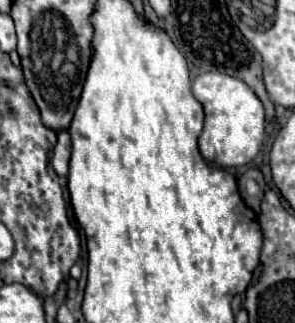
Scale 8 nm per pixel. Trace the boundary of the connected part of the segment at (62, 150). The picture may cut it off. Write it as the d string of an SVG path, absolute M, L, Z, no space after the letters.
M60 129L58 131L58 143L54 147L54 157L52 157L54 171L60 177L68 175L68 159L70 159L70 135L66 129Z

